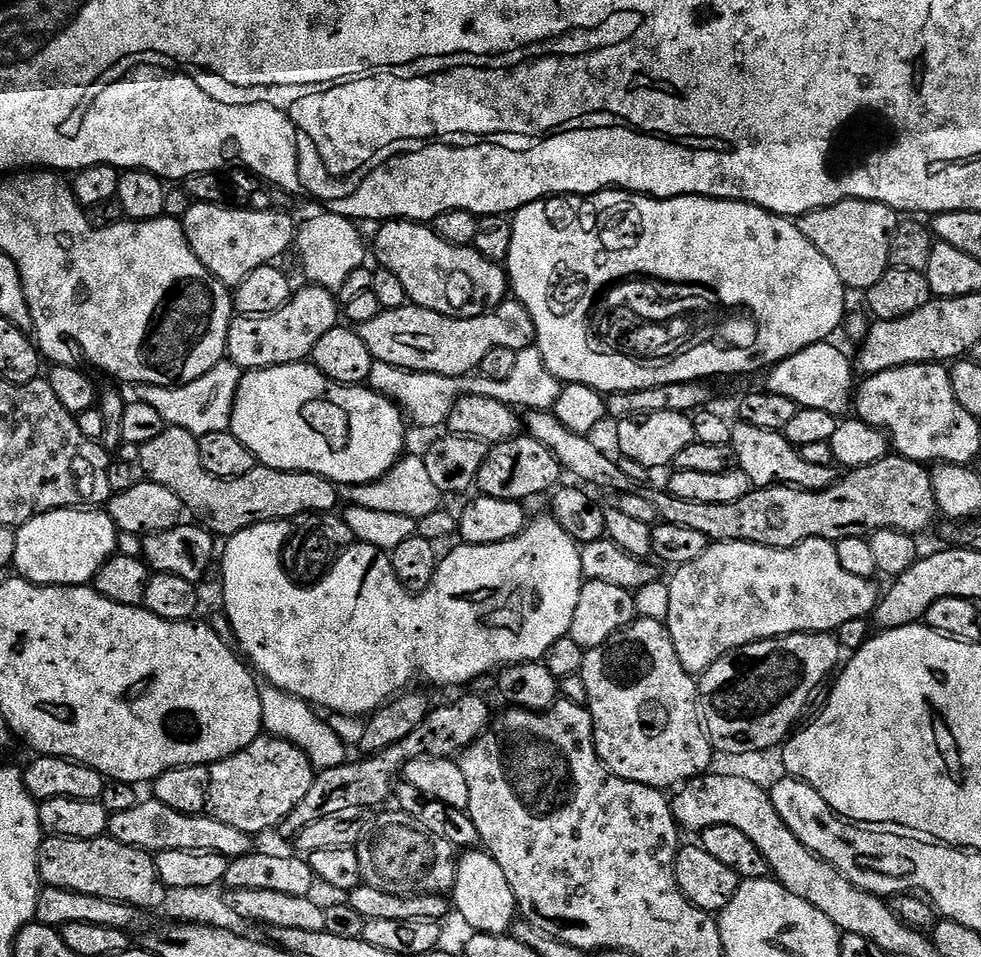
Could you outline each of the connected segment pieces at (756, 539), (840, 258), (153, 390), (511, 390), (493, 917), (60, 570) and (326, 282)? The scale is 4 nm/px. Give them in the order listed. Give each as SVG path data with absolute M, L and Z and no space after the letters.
M890 454L882 458L874 466L862 466L843 473L835 484L820 492L810 492L807 488L753 488L746 498L738 498L738 502L729 504L711 504L710 502L682 502L682 498L674 498L667 491L660 490L650 496L657 517L663 523L674 526L687 526L690 530L698 530L698 534L706 534L709 542L722 540L741 540L751 544L761 544L767 548L792 548L814 538L838 541L842 538L865 538L878 530L896 530L916 536L924 532L935 520L938 520L938 509L934 498L934 486L929 469L913 460L903 460L901 456Z
M843 200L834 206L826 206L806 213L799 217L798 223L802 234L810 242L810 246L814 246L814 250L818 250L818 254L822 254L822 258L826 258L826 262L830 262L830 266L834 266L838 278L842 278L845 289L866 290L870 286L874 286L874 282L878 282L878 278L882 278L882 274L888 272L890 238L898 223L898 214L890 206L879 204L873 200Z
M225 358L218 366L214 366L214 370L202 374L202 378L194 382L180 384L177 388L138 384L135 385L134 396L135 399L146 402L146 406L152 407L164 419L167 427L190 430L190 434L199 438L231 429L234 398L238 394L241 375L242 369Z
M533 346L516 353L514 374L510 374L506 382L487 380L479 374L472 374L465 378L443 376L433 372L411 372L405 368L395 368L389 364L376 362L370 370L367 387L399 406L405 417L411 423L413 420L418 427L443 429L448 423L450 410L454 410L456 401L461 396L485 396L494 398L516 410L546 412L555 409L560 397L562 381L554 374L550 374L550 370L546 370L546 362L542 354Z
M468 850L459 857L456 865L456 881L450 893L451 903L469 924L472 932L485 932L503 936L511 933L518 919L514 890L502 874L502 866L484 850Z
M59 508L41 516L30 518L30 522L16 529L16 545L12 559L15 571L32 584L79 584L88 586L95 581L109 559L117 555L116 536L118 530L108 517L107 511L96 508Z
M327 210L321 211L321 216L312 216L303 225L297 227L294 241L294 252L300 255L300 264L304 267L304 276L309 285L326 288L331 293L336 293L354 274L354 270L365 267L364 236L359 232L353 221L347 220Z

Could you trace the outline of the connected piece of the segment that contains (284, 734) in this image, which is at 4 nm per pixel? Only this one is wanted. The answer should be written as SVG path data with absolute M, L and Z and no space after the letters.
M259 679L257 684L262 703L264 732L267 735L298 746L306 754L315 771L333 769L334 766L340 766L347 761L343 737L334 734L331 725L320 719L320 714L311 705L297 696L278 690L266 679Z

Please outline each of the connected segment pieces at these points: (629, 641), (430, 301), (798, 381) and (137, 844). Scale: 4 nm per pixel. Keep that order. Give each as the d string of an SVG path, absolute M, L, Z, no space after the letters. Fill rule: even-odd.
M643 618L633 620L627 628L610 637L608 643L585 651L579 676L586 682L587 710L592 715L596 753L612 775L642 786L669 790L711 769L708 767L712 764L714 749L708 743L698 707L698 684L693 673L678 662L678 650L674 650L667 623Z
M386 220L377 228L380 229L376 232L377 261L375 263L379 267L390 270L390 274L394 274L402 282L402 286L406 286L408 299L417 308L434 310L443 316L465 320L493 312L509 295L508 273L501 265L482 258L482 254L478 254L473 247L455 248L442 242L442 238L438 238L435 227L414 220Z
M825 342L806 346L806 350L798 350L781 364L772 365L767 373L767 391L778 394L782 398L790 398L800 408L813 408L826 410L831 416L843 417L849 411L854 400L854 364L840 348L835 348L835 343ZM844 412L844 413L843 413Z
M154 798L147 799L141 799L130 810L122 810L122 814L109 816L107 835L122 842L122 846L140 848L149 854L166 850L202 850L235 858L253 851L253 837L249 833L234 830L234 826L226 826L226 822L214 818L187 816L178 810L170 810L170 806L162 806L162 802Z

